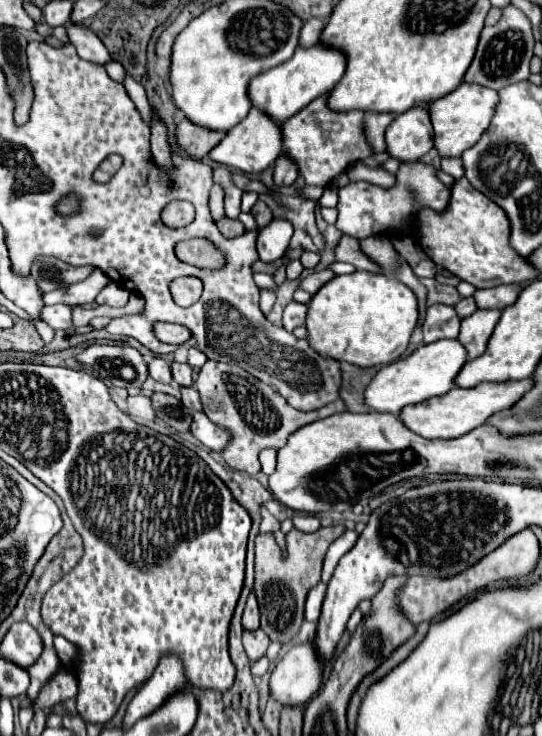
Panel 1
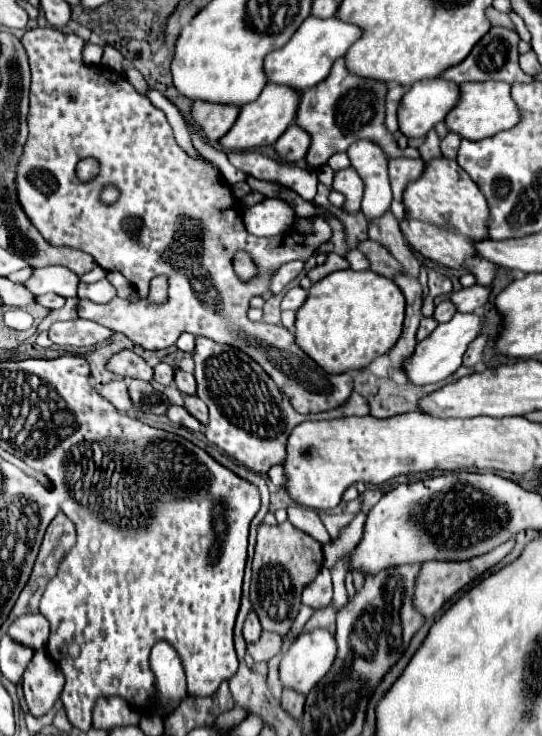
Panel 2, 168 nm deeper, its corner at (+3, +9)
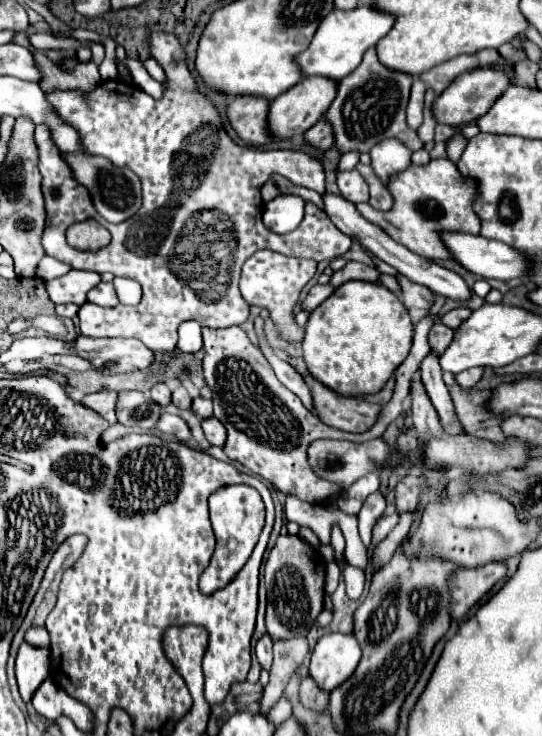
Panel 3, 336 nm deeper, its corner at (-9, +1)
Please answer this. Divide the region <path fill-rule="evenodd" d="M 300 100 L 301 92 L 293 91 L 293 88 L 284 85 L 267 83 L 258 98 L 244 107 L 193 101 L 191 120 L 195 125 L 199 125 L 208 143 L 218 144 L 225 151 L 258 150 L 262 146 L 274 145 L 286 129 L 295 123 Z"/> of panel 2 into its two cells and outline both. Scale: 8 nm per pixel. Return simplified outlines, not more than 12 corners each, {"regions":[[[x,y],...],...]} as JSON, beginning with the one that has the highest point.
{"regions":[[[267,83],[219,141],[225,151],[274,145],[301,92]],[[193,101],[191,115],[208,143],[236,123],[235,104]]]}

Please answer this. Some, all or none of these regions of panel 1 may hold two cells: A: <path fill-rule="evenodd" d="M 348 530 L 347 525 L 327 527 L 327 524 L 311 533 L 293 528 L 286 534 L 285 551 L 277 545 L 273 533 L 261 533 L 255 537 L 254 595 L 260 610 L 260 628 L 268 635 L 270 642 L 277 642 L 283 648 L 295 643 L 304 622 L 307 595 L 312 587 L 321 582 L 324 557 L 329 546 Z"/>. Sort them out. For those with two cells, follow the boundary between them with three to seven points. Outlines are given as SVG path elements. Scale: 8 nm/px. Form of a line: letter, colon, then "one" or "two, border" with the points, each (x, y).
A: one

